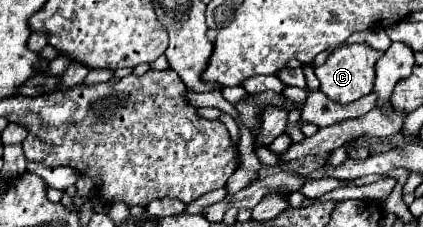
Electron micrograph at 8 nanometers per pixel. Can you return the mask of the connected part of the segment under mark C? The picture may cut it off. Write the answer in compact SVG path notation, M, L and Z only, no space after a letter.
M342 45L326 59L324 65L316 67L314 73L320 79L320 91L336 101L336 103L352 103L360 97L366 97L372 93L374 87L374 65L380 59L380 51L374 51L368 45Z

